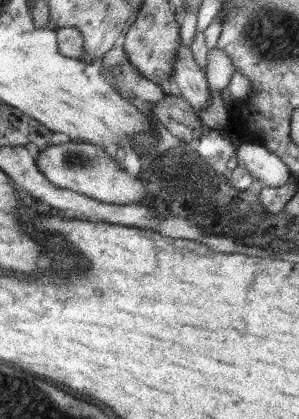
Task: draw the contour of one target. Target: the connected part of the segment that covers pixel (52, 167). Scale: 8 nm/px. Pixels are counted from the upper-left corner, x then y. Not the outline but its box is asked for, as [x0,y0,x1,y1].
[36,140,146,205]

